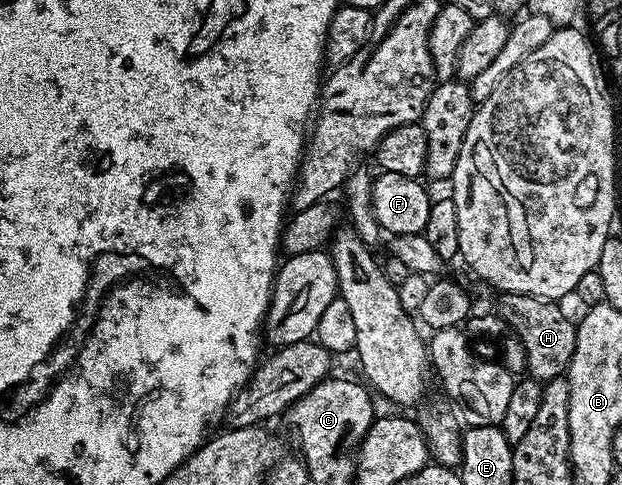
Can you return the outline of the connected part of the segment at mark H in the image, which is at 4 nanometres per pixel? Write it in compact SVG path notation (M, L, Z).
M527 294L501 295L502 303L496 307L497 313L506 321L507 327L514 331L515 336L524 344L526 353L526 369L531 379L543 384L553 378L561 378L566 373L572 360L572 352L576 348L576 326L561 310L554 300L533 298Z

